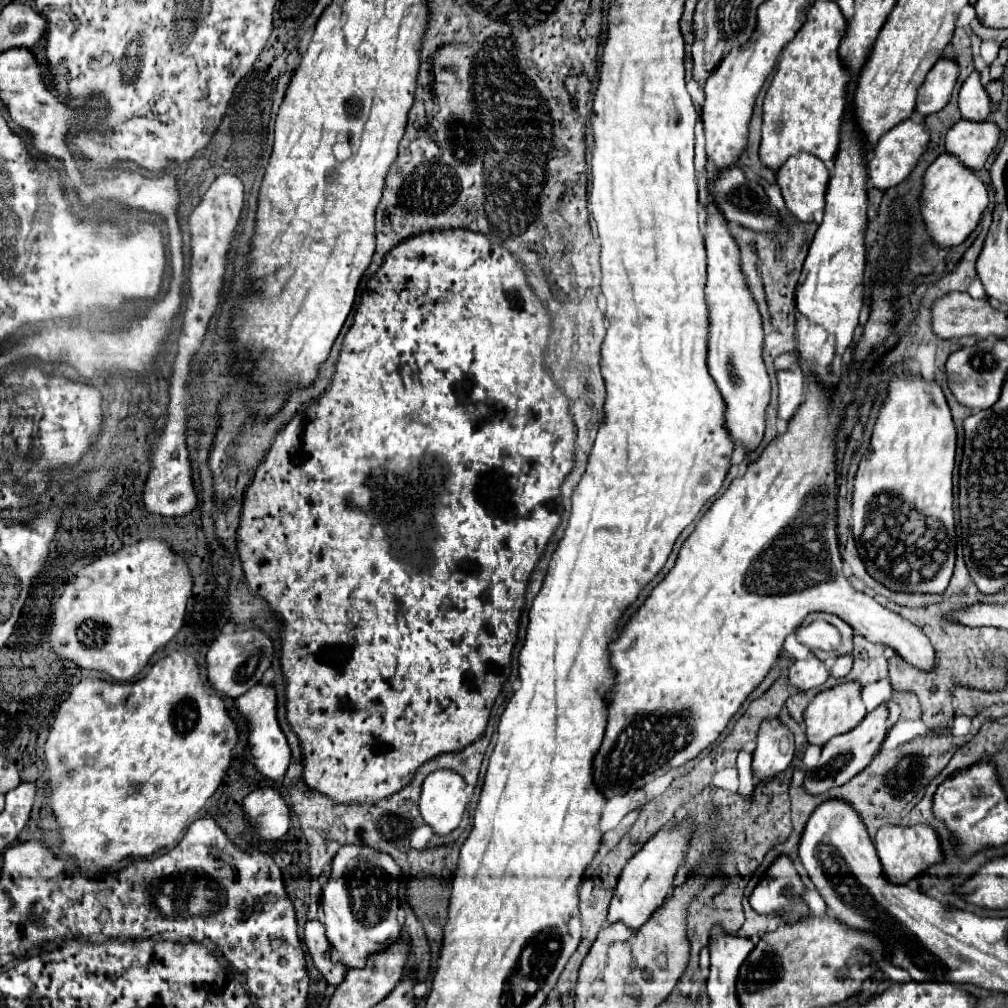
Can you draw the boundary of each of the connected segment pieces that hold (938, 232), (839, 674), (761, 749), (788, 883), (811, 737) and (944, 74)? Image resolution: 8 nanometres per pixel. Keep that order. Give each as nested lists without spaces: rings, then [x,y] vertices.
[[[940,154],[928,166],[920,192],[920,216],[924,220],[932,244],[940,248],[960,246],[978,226],[986,206],[988,206],[986,186],[976,178],[972,170],[964,168],[954,156]]]
[[[852,654],[838,656],[838,658],[832,662],[832,666],[830,666],[830,674],[832,674],[834,678],[844,678],[844,676],[852,670],[852,662],[854,662]]]
[[[768,720],[762,722],[756,740],[758,748],[752,756],[752,772],[756,772],[758,782],[770,782],[790,766],[794,756],[794,736],[778,720]]]
[[[780,856],[768,870],[766,878],[760,880],[756,890],[750,896],[750,904],[758,914],[772,914],[772,912],[794,912],[808,916],[808,906],[800,900],[792,906],[794,900],[800,898],[804,890],[804,882],[800,880],[794,864],[788,856]]]
[[[842,682],[826,692],[820,692],[804,710],[804,724],[806,724],[806,740],[808,744],[824,746],[832,736],[846,734],[854,730],[866,716],[866,706],[860,698],[860,684],[856,682]]]
[[[940,58],[918,90],[916,112],[920,112],[922,116],[940,112],[950,100],[956,78],[958,78],[958,64],[954,60]]]

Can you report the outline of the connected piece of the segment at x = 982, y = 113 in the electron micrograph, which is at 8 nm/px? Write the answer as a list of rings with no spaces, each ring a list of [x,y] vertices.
[[[972,72],[970,78],[962,84],[958,96],[960,116],[970,122],[984,122],[990,114],[990,98],[980,84],[980,74]]]

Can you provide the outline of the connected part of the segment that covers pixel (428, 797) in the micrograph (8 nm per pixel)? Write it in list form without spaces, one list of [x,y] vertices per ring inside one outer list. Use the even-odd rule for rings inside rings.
[[[436,770],[426,776],[418,802],[420,816],[438,836],[458,828],[468,804],[468,784],[452,770]]]

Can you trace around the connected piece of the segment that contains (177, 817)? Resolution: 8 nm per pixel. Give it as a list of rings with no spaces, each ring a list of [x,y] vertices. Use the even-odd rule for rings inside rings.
[[[174,652],[158,662],[152,664],[152,668],[148,670],[148,674],[136,682],[104,682],[104,680],[94,680],[94,678],[84,678],[82,682],[78,682],[70,696],[66,698],[66,702],[60,704],[58,714],[54,718],[54,724],[50,728],[48,740],[44,744],[44,762],[46,762],[46,772],[48,772],[48,788],[50,788],[50,808],[52,814],[56,816],[56,822],[60,826],[60,835],[54,850],[51,850],[58,857],[71,857],[78,866],[80,872],[84,876],[89,875],[96,878],[98,870],[112,870],[118,862],[122,862],[124,858],[150,858],[152,854],[164,850],[174,848],[180,838],[184,836],[184,830],[190,826],[188,822],[192,822],[194,814],[204,806],[204,802],[216,792],[216,788],[220,786],[228,766],[230,766],[230,752],[236,744],[238,738],[238,728],[234,724],[234,720],[228,716],[226,708],[224,708],[224,700],[220,696],[216,696],[208,684],[200,678],[200,670],[198,664],[194,662],[194,658],[186,652]]]

